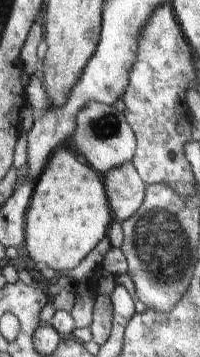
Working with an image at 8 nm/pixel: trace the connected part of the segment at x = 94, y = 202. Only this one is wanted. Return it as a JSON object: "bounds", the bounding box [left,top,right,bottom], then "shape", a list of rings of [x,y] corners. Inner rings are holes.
{"bounds":[23,147,113,272],"shape":[[[57,147],[53,149],[46,167],[34,183],[24,220],[23,245],[35,263],[43,261],[55,272],[73,270],[109,235],[113,219],[99,173],[81,163],[76,153]]]}

